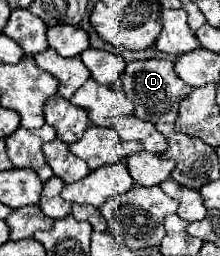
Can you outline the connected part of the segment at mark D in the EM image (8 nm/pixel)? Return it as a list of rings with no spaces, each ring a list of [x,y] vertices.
[[[148,59],[148,61],[132,61],[126,65],[126,71],[120,75],[120,83],[128,99],[134,103],[134,115],[138,119],[158,123],[174,123],[178,115],[178,105],[184,97],[192,93],[192,87],[186,85],[174,71],[174,63],[170,59]]]

